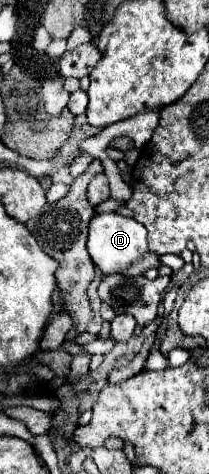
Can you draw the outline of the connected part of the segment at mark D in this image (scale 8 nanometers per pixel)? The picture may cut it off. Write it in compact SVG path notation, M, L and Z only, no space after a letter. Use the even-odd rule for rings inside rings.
M98 213L92 217L90 229L88 229L88 253L104 275L120 273L122 269L130 267L132 261L142 257L142 253L146 251L148 251L146 227L136 219L124 217L118 213Z

